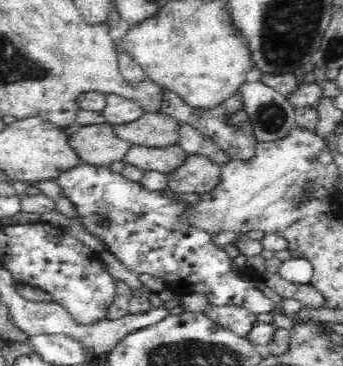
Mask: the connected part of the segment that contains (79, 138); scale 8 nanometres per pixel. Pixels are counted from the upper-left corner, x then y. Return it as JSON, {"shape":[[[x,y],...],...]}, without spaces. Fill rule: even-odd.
{"shape":[[[74,122],[64,128],[67,142],[79,160],[87,165],[104,167],[125,158],[131,144],[119,140],[112,132],[112,125],[81,125]]]}

